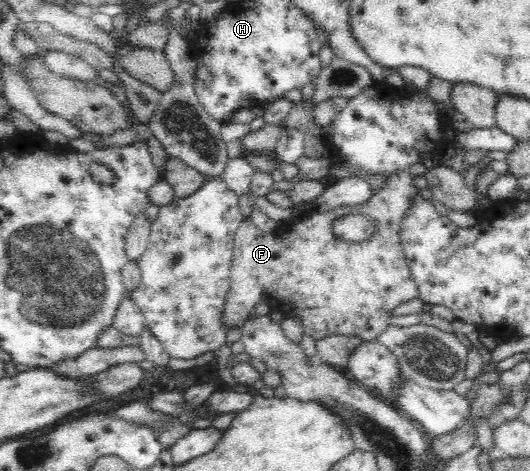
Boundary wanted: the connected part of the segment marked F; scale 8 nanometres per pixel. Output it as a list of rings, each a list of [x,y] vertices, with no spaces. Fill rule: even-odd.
[[[401,170],[401,172],[395,172],[391,174],[386,184],[379,190],[377,193],[373,194],[365,204],[357,206],[347,206],[341,205],[335,210],[329,210],[329,212],[311,212],[307,214],[305,218],[301,218],[299,224],[293,224],[293,222],[279,225],[277,232],[275,234],[263,234],[259,231],[253,230],[252,223],[249,220],[245,220],[238,229],[234,239],[234,248],[233,248],[233,260],[231,262],[230,268],[230,290],[227,296],[227,302],[222,310],[222,324],[229,329],[231,326],[241,327],[245,320],[251,320],[253,318],[253,308],[261,302],[261,300],[270,307],[270,312],[279,311],[286,318],[293,318],[298,321],[302,326],[302,334],[309,334],[317,341],[319,338],[325,338],[329,334],[345,334],[351,336],[358,336],[365,341],[376,340],[376,338],[389,326],[389,320],[393,318],[391,315],[391,310],[395,310],[397,306],[403,305],[406,302],[418,297],[417,285],[413,281],[413,277],[409,267],[407,266],[406,258],[403,254],[402,246],[400,245],[399,230],[401,230],[401,224],[405,220],[405,214],[409,214],[411,210],[411,202],[413,198],[419,195],[419,190],[413,185],[414,176],[408,172],[408,170]],[[349,214],[363,214],[364,216],[369,216],[376,223],[376,234],[369,240],[365,240],[361,243],[357,242],[347,242],[345,240],[337,239],[332,232],[332,223],[343,216],[348,216]]]

